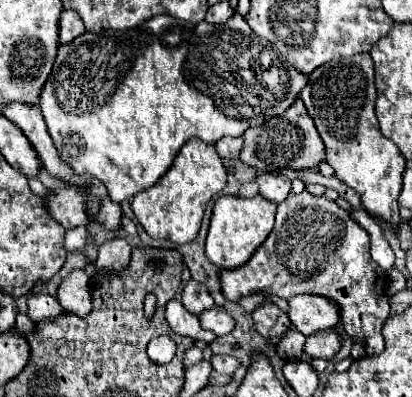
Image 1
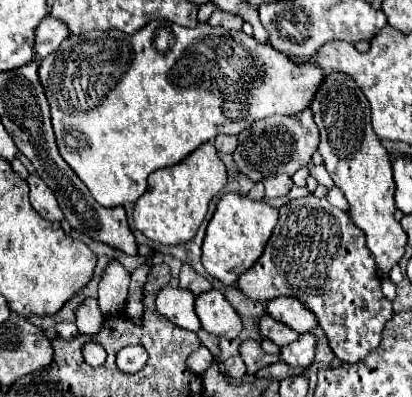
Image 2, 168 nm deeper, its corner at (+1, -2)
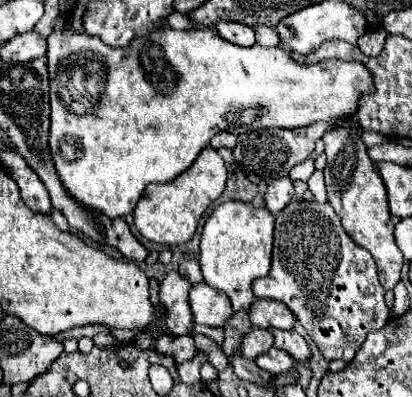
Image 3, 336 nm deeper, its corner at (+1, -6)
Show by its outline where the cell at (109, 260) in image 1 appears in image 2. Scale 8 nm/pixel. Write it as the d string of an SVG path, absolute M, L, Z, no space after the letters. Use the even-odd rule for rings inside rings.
M111 262L99 284L99 310L103 316L123 314L123 304L129 288L129 272L119 264Z

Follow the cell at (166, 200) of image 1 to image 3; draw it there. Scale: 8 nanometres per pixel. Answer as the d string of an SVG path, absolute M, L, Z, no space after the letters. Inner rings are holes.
M211 146L203 148L197 160L175 180L165 184L149 184L145 188L133 212L135 228L147 240L163 244L163 246L179 246L189 242L209 204L223 194L225 180L227 180L227 168L223 164L223 158L217 154L215 148Z

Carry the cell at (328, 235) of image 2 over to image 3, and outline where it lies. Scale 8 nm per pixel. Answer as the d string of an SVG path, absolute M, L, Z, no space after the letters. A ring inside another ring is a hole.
M291 200L287 208L277 214L271 270L265 278L257 278L253 282L253 294L257 298L279 300L289 310L293 310L299 324L313 338L325 360L353 360L357 348L365 342L365 336L383 328L389 320L389 308L383 300L385 288L377 280L373 256L369 256L365 248L355 244L355 240L343 230L337 212L329 204L319 204L313 200Z

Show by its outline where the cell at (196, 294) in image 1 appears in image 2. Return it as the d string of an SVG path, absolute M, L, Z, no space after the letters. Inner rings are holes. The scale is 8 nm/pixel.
M183 264L179 278L181 278L179 286L181 286L181 288L185 288L185 290L191 290L193 294L207 292L207 290L211 288L211 282L209 282L205 276L201 276L199 272L195 272L189 264Z

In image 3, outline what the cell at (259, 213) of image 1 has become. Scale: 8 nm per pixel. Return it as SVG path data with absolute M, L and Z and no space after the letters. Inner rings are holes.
M229 200L219 204L207 218L201 234L199 264L205 278L215 290L229 296L233 312L249 310L255 296L251 292L251 282L267 276L271 266L271 244L273 244L273 214L261 206L253 206L241 200Z

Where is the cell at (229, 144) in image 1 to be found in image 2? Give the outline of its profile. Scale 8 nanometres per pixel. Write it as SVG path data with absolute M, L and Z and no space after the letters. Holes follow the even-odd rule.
M217 136L215 138L215 148L223 154L233 154L235 146L237 146L237 136Z

